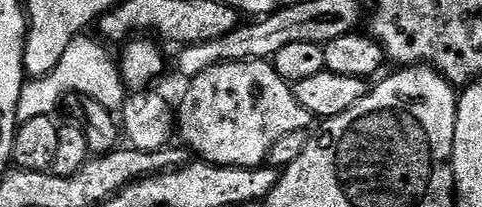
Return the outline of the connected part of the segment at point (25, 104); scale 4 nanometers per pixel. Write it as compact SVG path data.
M79 36L67 44L67 52L55 64L51 72L42 78L29 78L24 88L19 92L19 104L17 105L18 123L31 120L34 116L53 116L58 112L59 107L64 103L65 97L69 94L82 94L91 96L91 100L99 100L103 108L114 112L120 111L125 105L127 87L121 76L121 67L113 58L100 46L102 43L96 37Z

